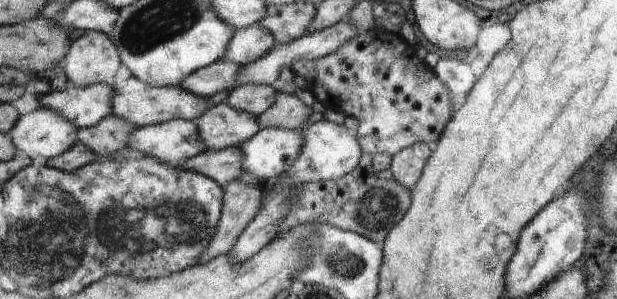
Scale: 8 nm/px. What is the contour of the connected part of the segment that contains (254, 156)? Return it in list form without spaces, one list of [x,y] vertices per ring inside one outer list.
[[[265,127],[241,148],[246,157],[246,172],[261,181],[281,178],[303,152],[303,128],[297,130]]]

